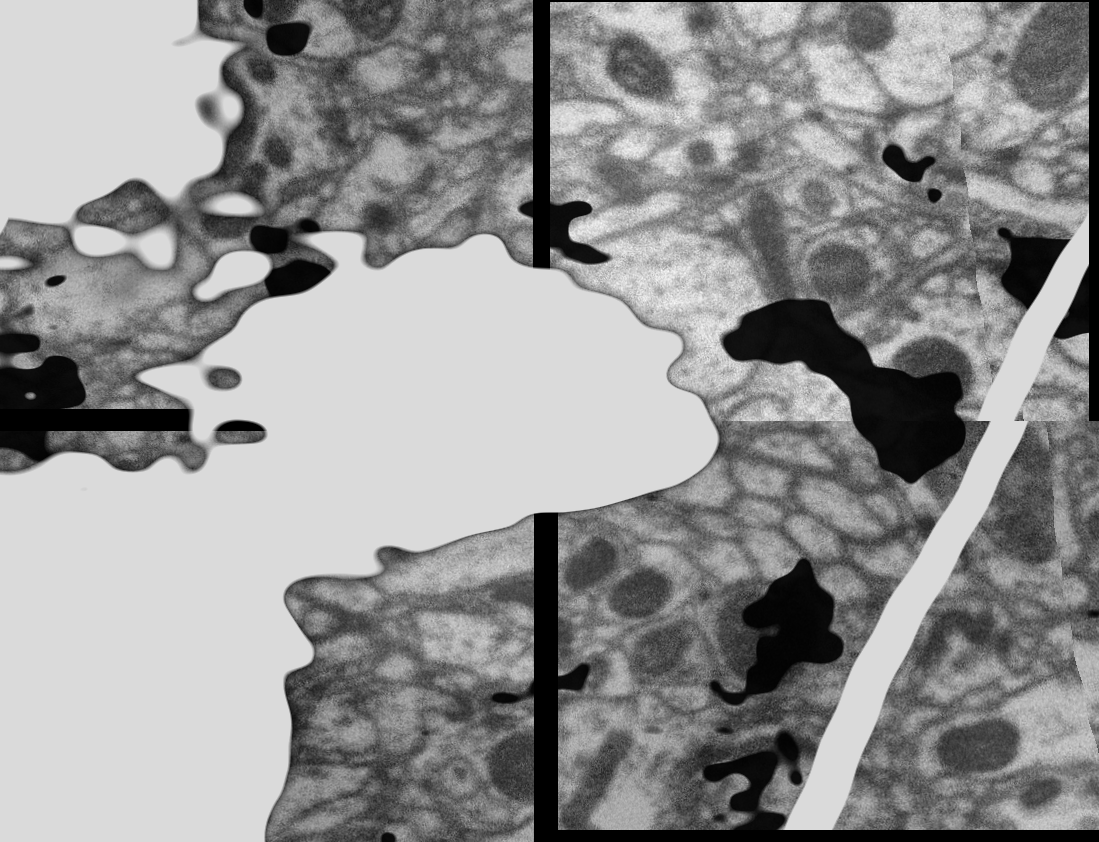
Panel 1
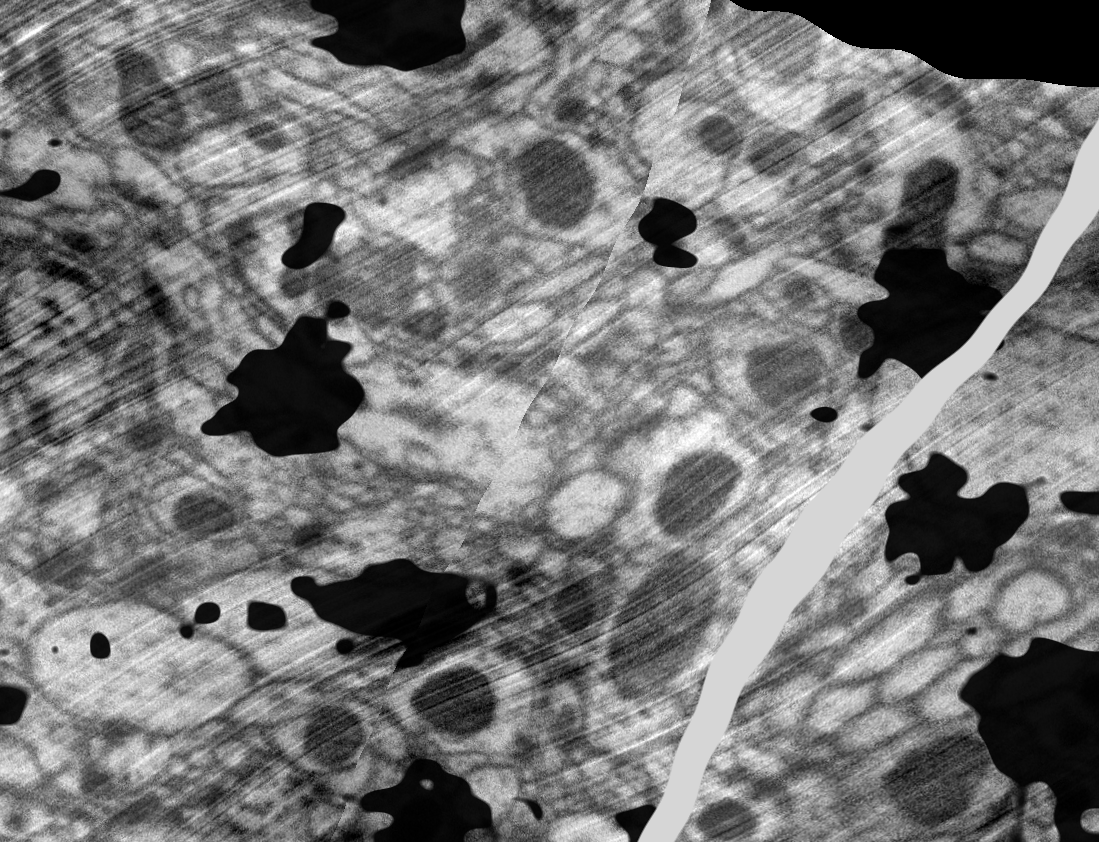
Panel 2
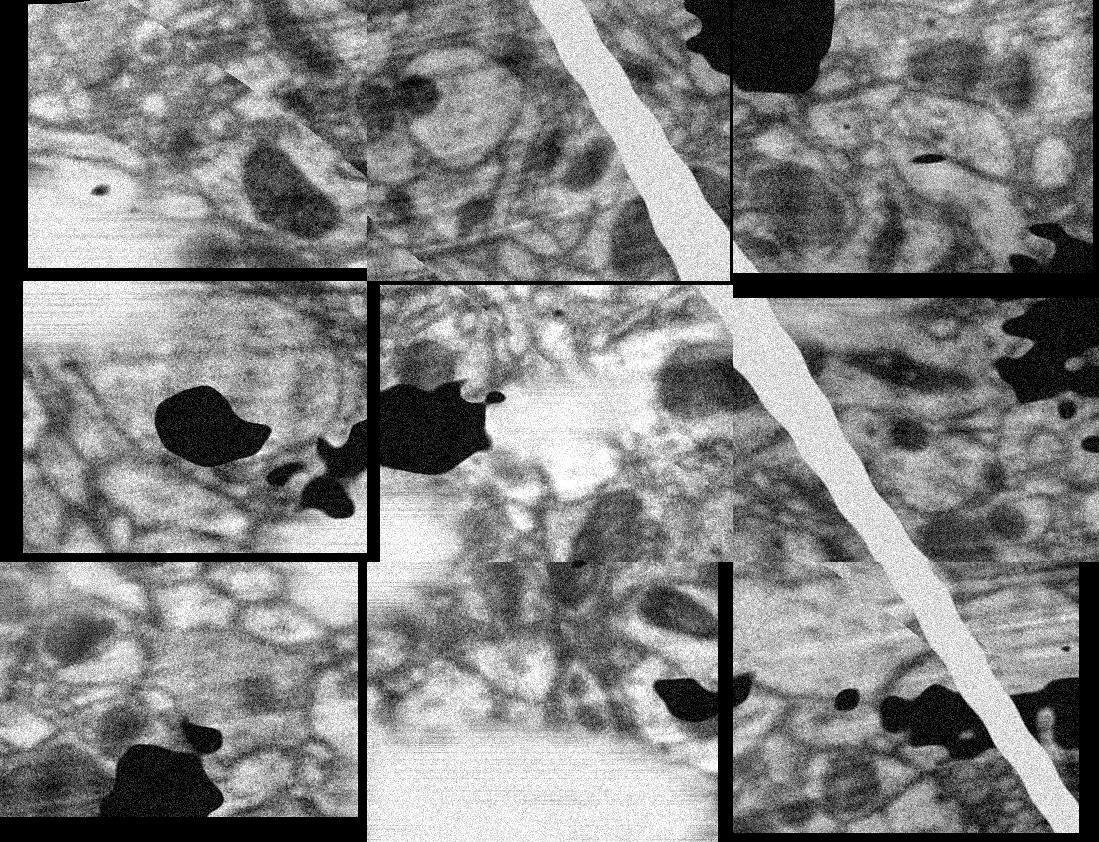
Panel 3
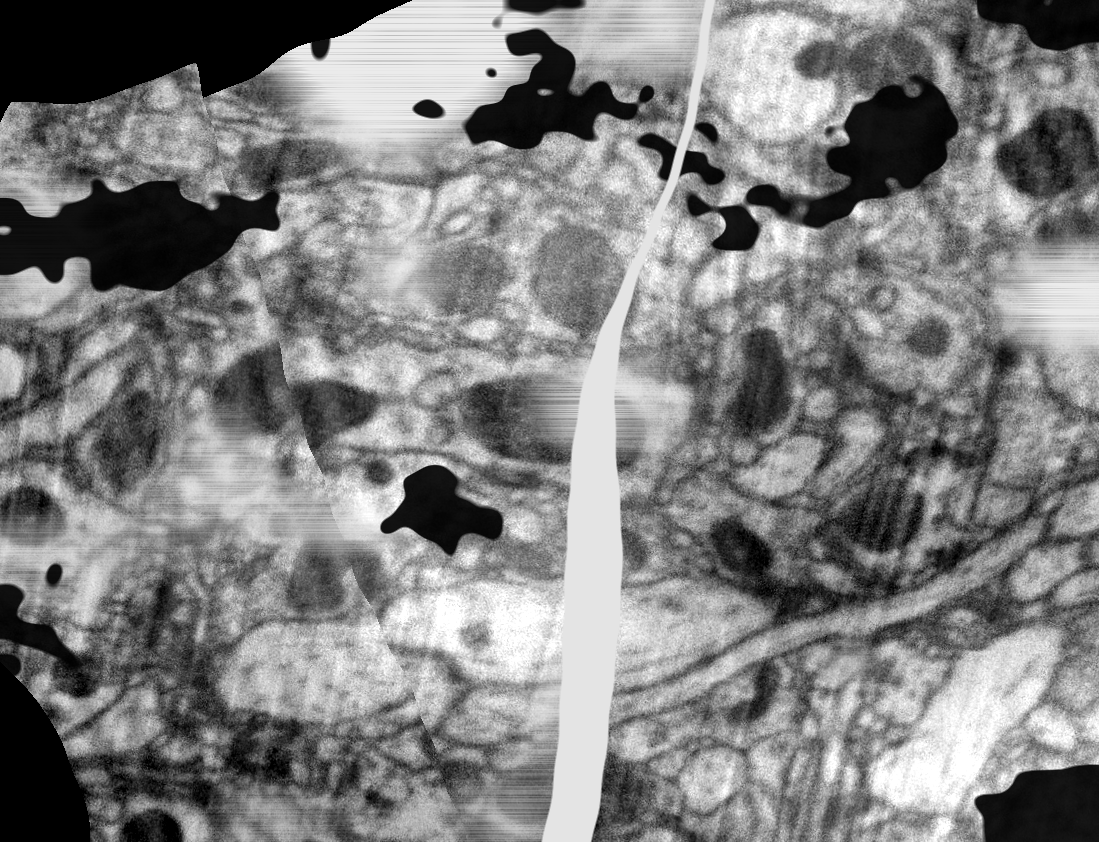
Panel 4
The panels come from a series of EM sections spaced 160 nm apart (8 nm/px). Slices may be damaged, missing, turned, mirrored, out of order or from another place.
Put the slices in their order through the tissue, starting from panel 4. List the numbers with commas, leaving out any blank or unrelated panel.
4, 3, 2, 1

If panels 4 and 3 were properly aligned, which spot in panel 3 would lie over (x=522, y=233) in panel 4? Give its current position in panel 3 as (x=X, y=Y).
(x=738, y=157)

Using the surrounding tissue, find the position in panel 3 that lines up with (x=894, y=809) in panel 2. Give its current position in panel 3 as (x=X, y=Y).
(x=301, y=726)

